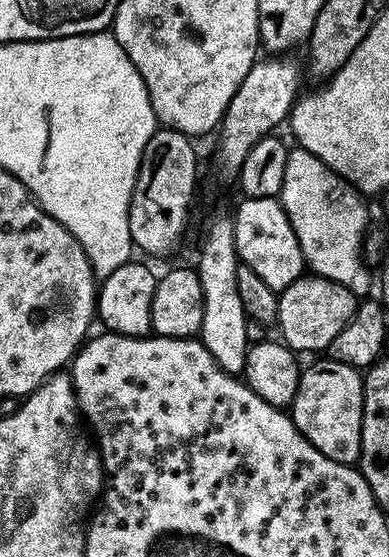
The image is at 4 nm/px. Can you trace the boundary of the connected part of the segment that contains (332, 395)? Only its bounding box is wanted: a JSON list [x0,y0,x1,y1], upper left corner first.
[291,360,363,466]

